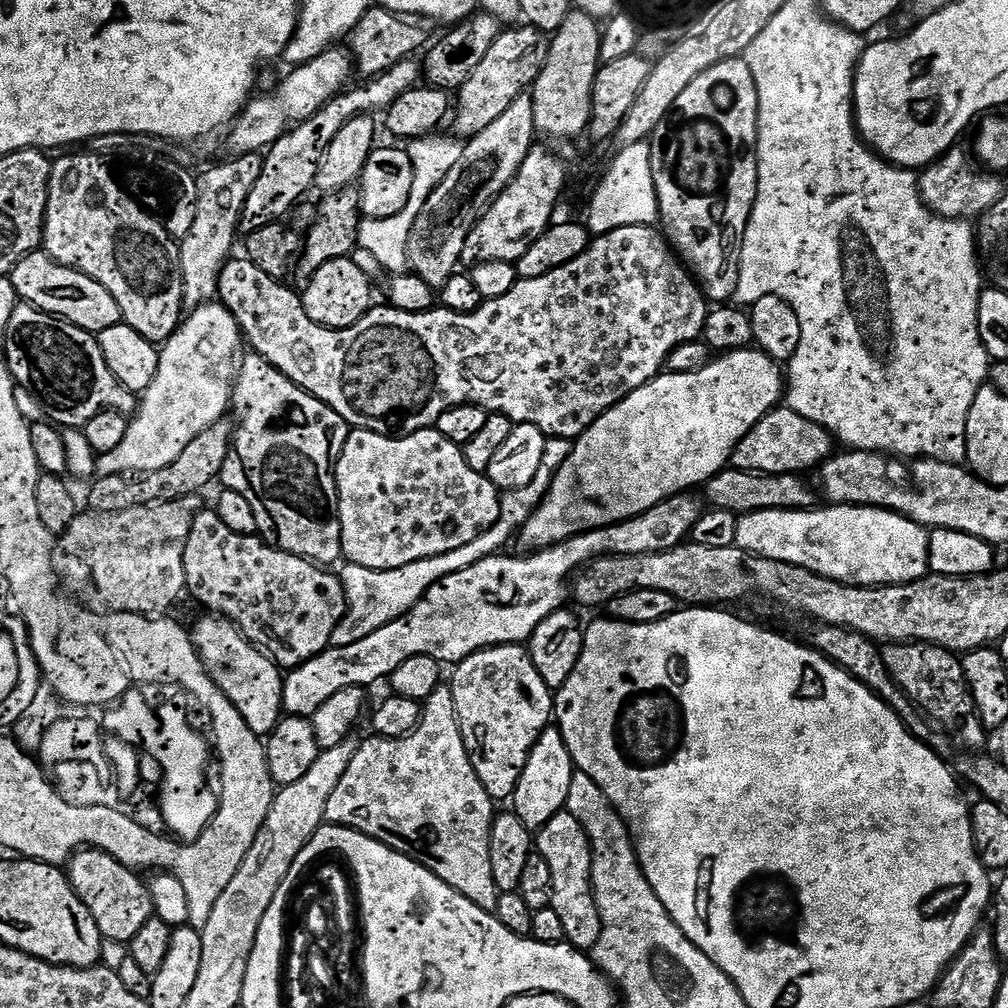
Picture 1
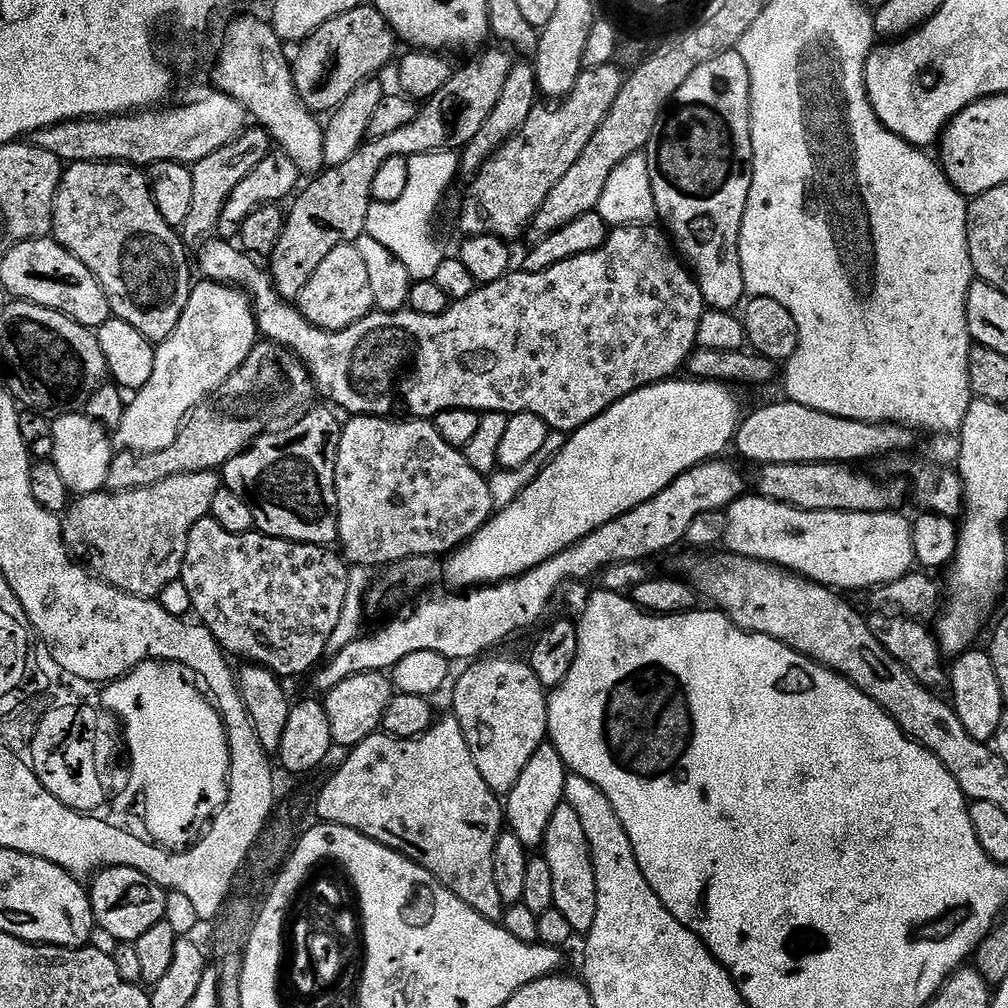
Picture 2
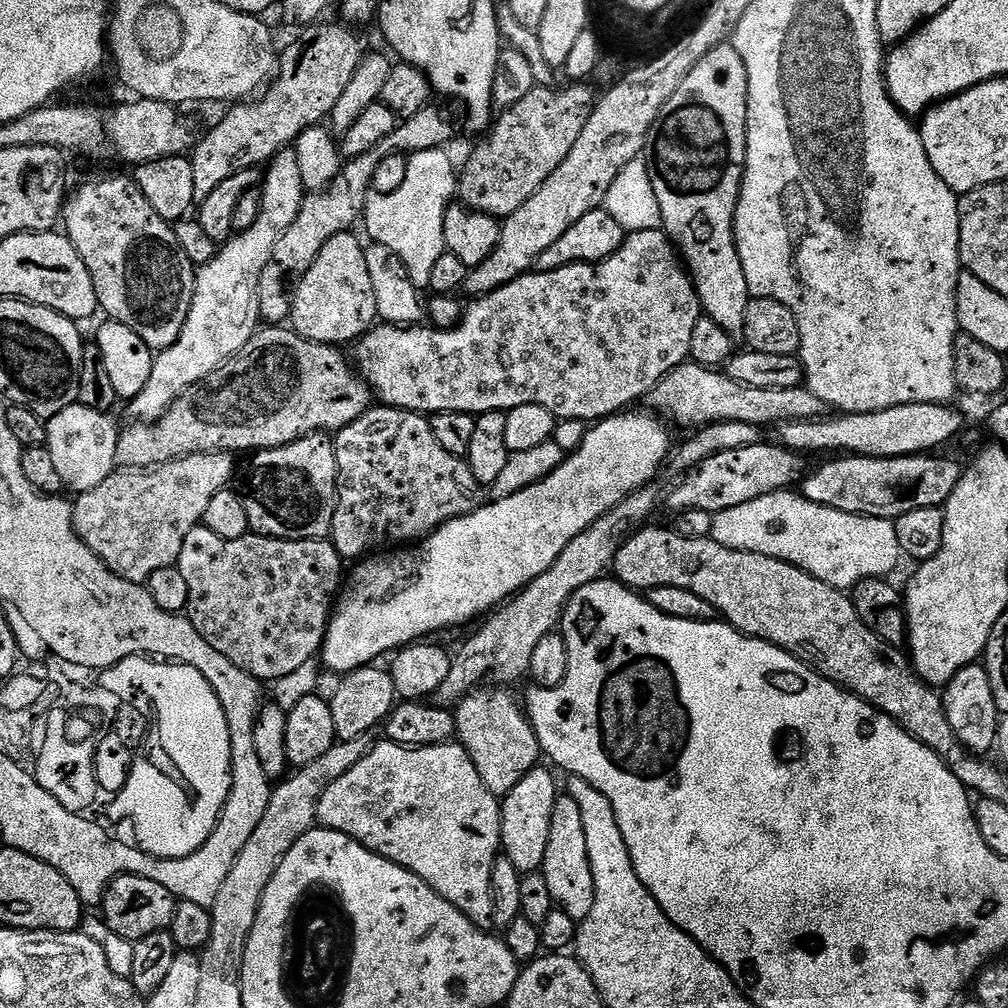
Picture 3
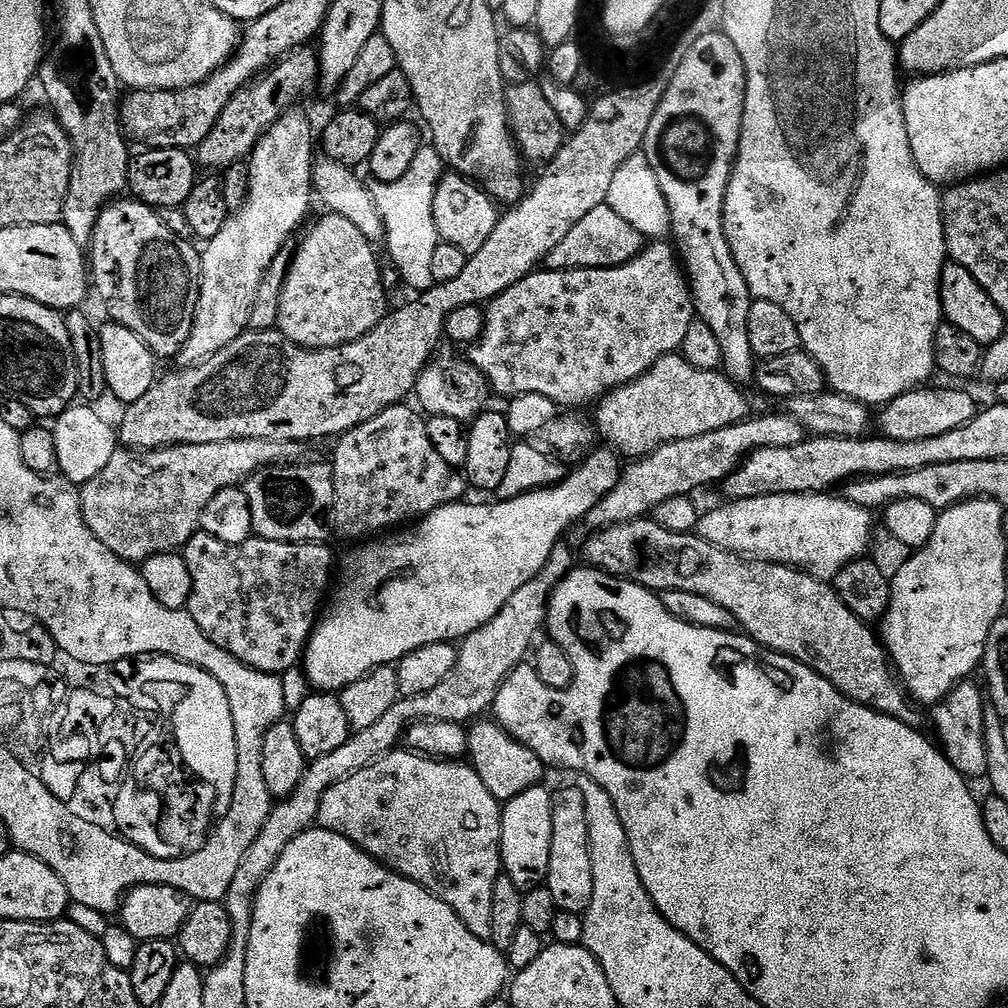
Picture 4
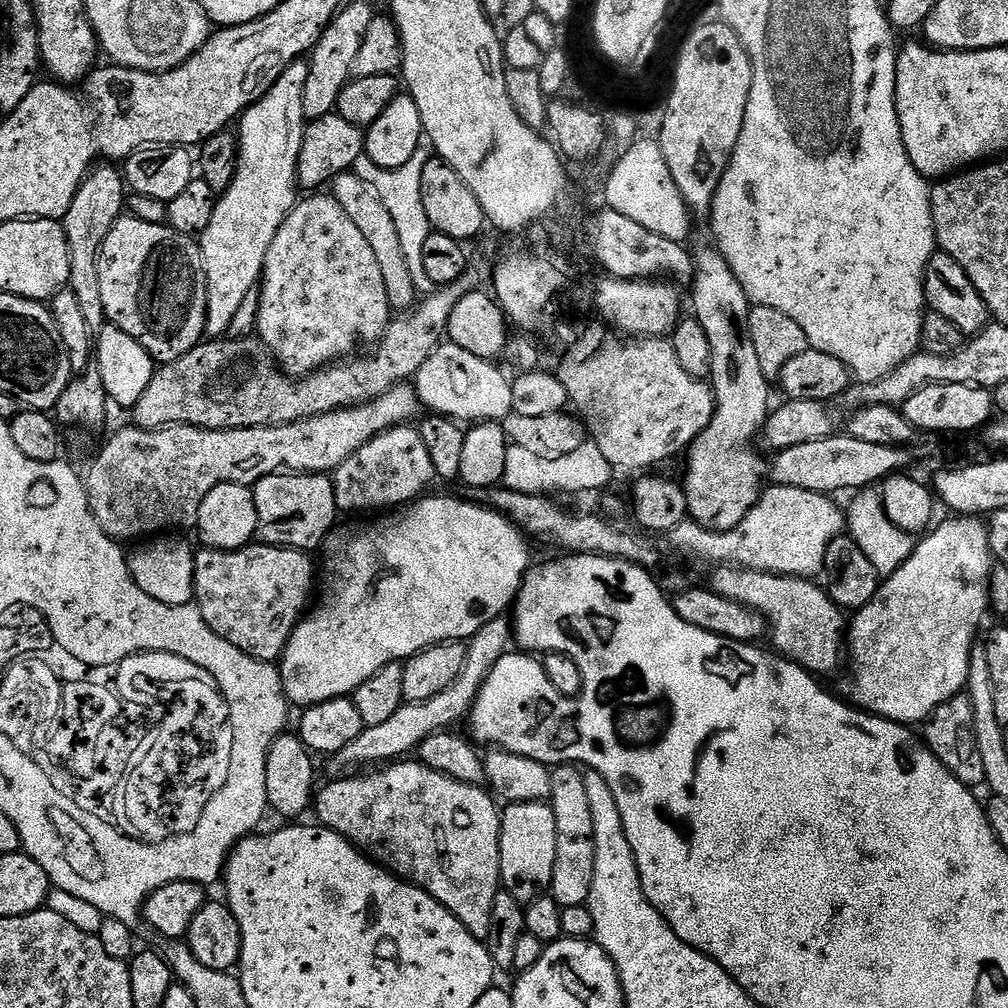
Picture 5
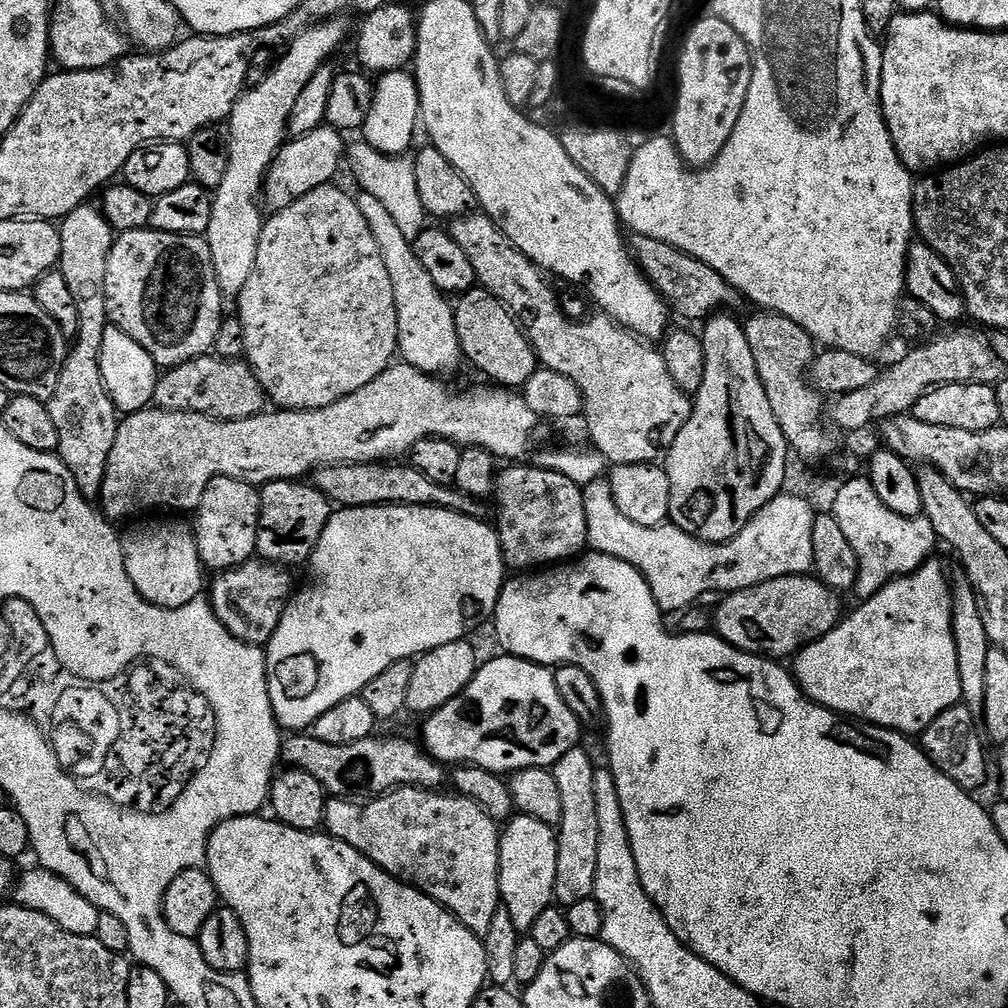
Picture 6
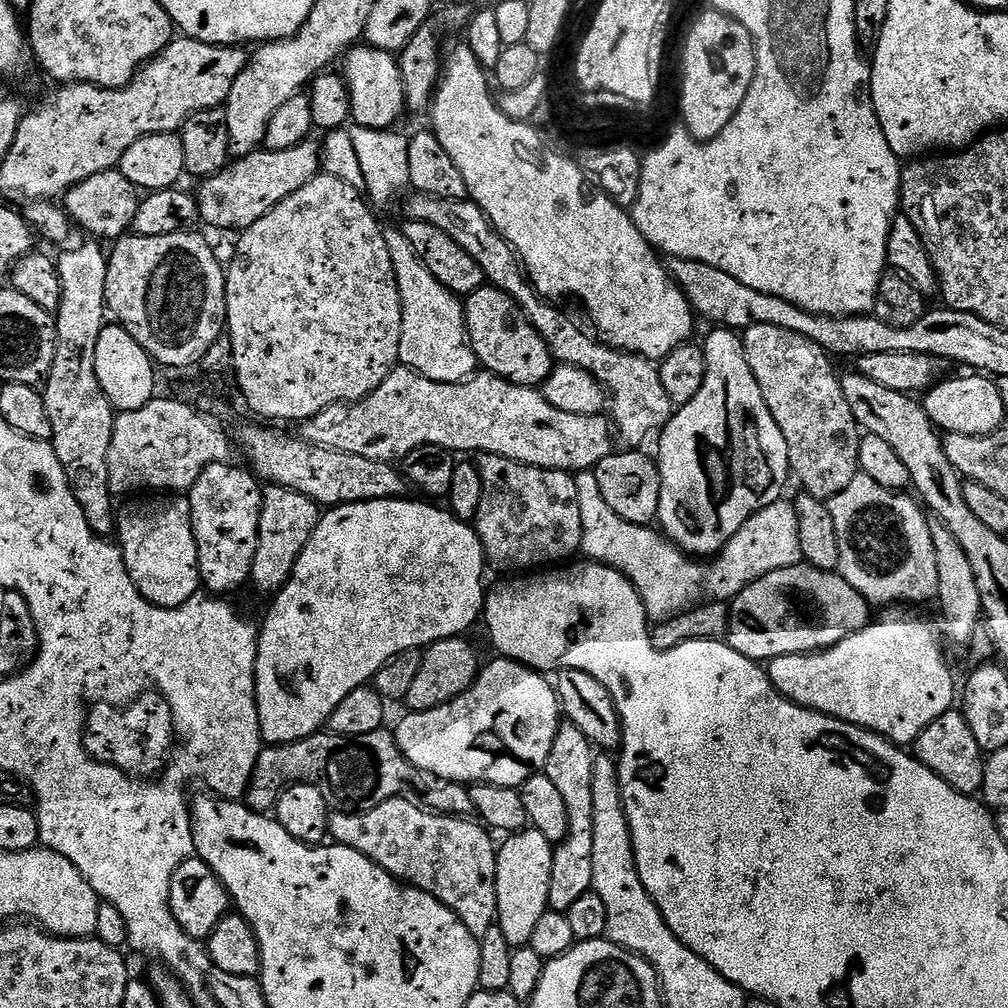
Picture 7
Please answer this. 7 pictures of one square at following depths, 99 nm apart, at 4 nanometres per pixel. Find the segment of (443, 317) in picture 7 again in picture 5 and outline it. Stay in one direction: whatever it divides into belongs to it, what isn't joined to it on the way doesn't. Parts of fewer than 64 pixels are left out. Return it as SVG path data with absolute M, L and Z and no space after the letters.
M355 171L343 172L341 176L336 177L330 185L330 194L338 202L338 206L342 206L342 210L346 210L346 215L354 222L354 226L358 226L359 232L366 238L366 243L370 245L370 250L374 250L374 258L378 262L378 266L382 269L382 282L386 282L386 294L388 301L392 307L393 313L403 314L417 303L418 293L416 286L410 276L410 270L404 261L402 254L402 242L398 238L398 230L394 226L394 217L390 215L390 210L382 203L382 198L378 194L375 186L370 186L370 182L366 182L363 178L358 178Z

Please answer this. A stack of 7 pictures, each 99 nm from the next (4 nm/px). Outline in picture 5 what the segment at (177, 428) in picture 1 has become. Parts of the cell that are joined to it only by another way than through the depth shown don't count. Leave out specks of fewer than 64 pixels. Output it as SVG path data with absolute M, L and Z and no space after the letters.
M307 63L292 64L276 79L274 86L270 86L267 94L257 104L250 105L244 115L239 117L240 157L238 158L236 177L234 182L230 182L230 190L223 192L217 199L216 209L210 217L210 226L206 226L206 230L198 238L200 253L204 259L204 269L206 270L208 313L206 314L204 331L209 337L227 337L230 322L234 322L234 313L242 306L246 294L257 291L264 275L266 254L270 250L282 222L298 202L296 167L298 166L298 156L302 154L302 142L304 141L304 129L306 127L302 94L306 94L304 83L307 77Z

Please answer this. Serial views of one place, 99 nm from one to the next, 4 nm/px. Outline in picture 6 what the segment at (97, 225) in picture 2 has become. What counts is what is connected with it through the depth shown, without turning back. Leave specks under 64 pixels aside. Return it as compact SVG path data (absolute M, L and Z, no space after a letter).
M151 226L119 233L113 239L106 262L104 293L109 325L130 334L130 338L164 370L209 355L214 349L214 338L218 338L220 323L226 319L226 297L218 286L210 246L204 236L166 234L154 231Z

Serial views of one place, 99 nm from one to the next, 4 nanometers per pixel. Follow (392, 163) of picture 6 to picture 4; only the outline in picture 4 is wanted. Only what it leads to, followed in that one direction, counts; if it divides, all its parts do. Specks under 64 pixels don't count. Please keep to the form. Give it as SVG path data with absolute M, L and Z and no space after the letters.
M422 146L414 154L410 170L398 178L398 182L375 181L371 185L374 202L378 202L378 214L384 223L383 243L388 244L388 256L400 276L419 294L430 290L434 284L434 250L442 243L438 226L434 226L434 190L446 171L446 161L431 146Z

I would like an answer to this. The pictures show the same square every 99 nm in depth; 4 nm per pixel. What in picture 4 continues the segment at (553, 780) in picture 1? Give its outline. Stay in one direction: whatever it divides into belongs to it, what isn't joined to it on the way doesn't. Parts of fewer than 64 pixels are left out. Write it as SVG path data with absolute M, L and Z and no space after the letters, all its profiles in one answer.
M537 786L518 794L518 798L507 801L503 805L500 821L502 830L500 831L500 863L503 875L514 882L522 890L541 887L547 881L548 871L550 870L550 838L554 835L552 828L552 792L544 789L544 786Z

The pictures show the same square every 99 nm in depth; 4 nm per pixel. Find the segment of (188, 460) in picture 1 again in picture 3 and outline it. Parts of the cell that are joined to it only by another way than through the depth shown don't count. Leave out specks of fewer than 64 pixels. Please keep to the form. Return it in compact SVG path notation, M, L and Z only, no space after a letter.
M264 326L261 327L250 338L250 342L246 342L246 346L242 346L242 350L238 350L238 354L234 354L224 363L221 368L214 370L214 374L210 374L201 384L196 384L192 388L188 388L183 392L173 404L168 407L164 417L155 422L132 422L129 428L119 433L117 438L117 456L116 463L124 470L147 470L156 467L158 464L168 464L172 460L181 460L183 456L193 456L199 452L226 452L229 454L237 454L236 452L255 453L257 450L266 448L281 448L287 444L292 444L295 440L301 440L304 436L313 436L315 432L323 432L325 434L335 434L341 428L350 426L350 422L354 422L358 417L363 416L373 403L374 397L372 389L368 387L363 379L356 377L354 369L348 365L348 360L343 356L339 347L331 344L319 344L313 340L302 338L297 332L293 332L288 326Z

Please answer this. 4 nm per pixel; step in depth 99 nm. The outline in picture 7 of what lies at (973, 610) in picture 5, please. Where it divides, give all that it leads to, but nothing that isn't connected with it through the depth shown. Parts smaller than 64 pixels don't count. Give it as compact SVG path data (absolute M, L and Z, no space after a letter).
M892 612L885 620L877 622L869 622L862 630L855 632L842 642L834 645L832 648L827 648L824 652L807 652L806 654L782 654L782 658L774 658L767 661L766 671L770 682L774 682L781 694L790 702L794 702L803 708L809 708L815 712L821 712L827 716L838 718L847 724L853 724L859 728L864 728L867 732L874 732L877 736L883 736L884 739L892 741L897 746L912 746L915 745L916 739L922 734L922 730L926 730L926 726L930 726L930 722L934 722L934 718L942 718L942 714L953 711L955 702L958 700L958 680L952 677L952 668L948 665L948 660L944 657L944 652L940 649L941 633L931 628L926 621L920 616L911 616L908 612Z

